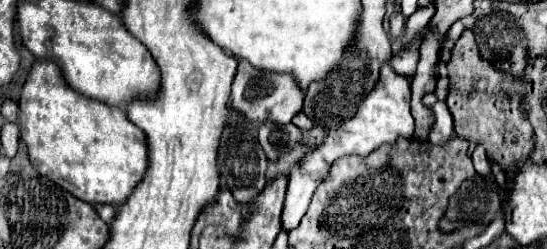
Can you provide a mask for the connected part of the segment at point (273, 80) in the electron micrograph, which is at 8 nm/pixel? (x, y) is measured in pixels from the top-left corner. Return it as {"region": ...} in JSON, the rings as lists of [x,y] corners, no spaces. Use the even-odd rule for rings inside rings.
{"region":[[[251,68],[245,86],[241,86],[237,92],[233,90],[231,106],[239,108],[239,112],[243,112],[243,116],[247,116],[249,120],[255,120],[255,124],[259,120],[275,120],[279,124],[287,124],[303,108],[303,90],[291,74],[263,72]]]}

